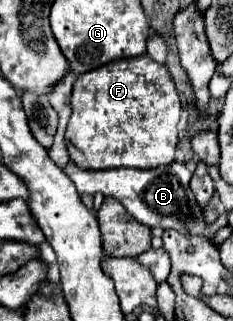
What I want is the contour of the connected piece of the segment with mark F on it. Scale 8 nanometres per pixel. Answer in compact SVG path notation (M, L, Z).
M148 55L118 59L76 77L72 117L66 129L70 159L82 169L170 165L178 145L182 103L168 69Z

